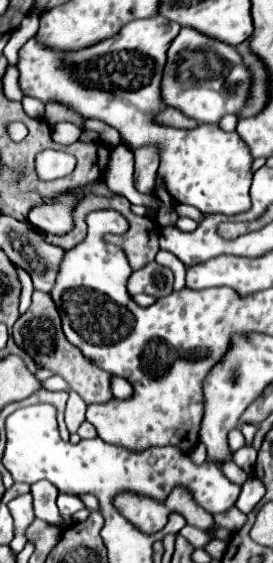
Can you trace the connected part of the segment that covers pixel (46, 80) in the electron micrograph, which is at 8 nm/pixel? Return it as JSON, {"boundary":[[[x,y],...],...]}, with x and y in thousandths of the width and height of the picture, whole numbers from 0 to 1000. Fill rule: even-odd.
{"boundary":[[[601,28],[579,32],[535,32],[535,36],[484,36],[425,67],[403,67],[396,75],[366,75],[366,82],[337,82],[337,89],[293,89],[293,96],[212,96],[190,92],[161,82],[147,82],[125,67],[88,78],[73,89],[66,103],[66,124],[73,124],[73,153],[95,171],[125,174],[161,174],[183,171],[205,160],[205,174],[249,188],[264,188],[278,199],[322,206],[322,210],[359,210],[418,224],[447,252],[476,263],[520,263],[520,259],[571,259],[586,274],[586,302],[593,316],[630,345],[630,352],[659,362],[689,362],[725,369],[740,380],[879,380],[901,377],[916,362],[916,291],[923,277],[908,274],[908,263],[894,252],[872,245],[864,234],[821,234],[799,220],[733,220],[711,231],[659,231],[630,224],[601,224],[571,217],[579,195],[608,192],[593,171],[586,171],[586,149],[601,135],[601,117],[608,117],[608,92],[630,78],[630,71],[652,64],[667,53],[659,43],[623,39]]]}

